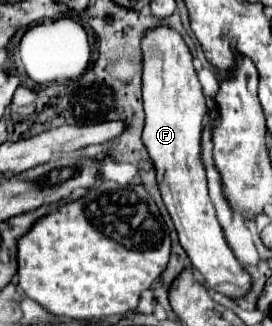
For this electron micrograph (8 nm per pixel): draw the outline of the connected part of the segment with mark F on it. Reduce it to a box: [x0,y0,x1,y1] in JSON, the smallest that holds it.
[142,26,250,298]

